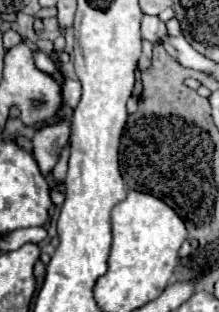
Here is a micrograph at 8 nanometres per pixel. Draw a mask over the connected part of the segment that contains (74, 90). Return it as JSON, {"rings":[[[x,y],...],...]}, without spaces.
{"rings":[[[66,80],[64,82],[64,98],[66,98],[68,106],[74,108],[78,104],[78,100],[80,100],[80,84],[74,82],[74,80]]]}

